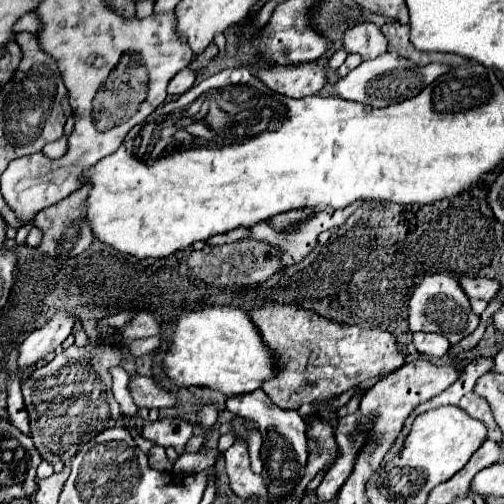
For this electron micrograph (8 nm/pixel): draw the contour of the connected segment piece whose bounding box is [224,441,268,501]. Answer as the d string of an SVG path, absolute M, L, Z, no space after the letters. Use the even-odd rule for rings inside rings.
M236 441L224 453L224 459L226 459L226 473L228 473L228 479L230 479L228 485L230 485L230 489L236 497L246 501L246 499L252 499L254 495L256 497L268 495L262 477L252 473L252 469L250 469L248 449L242 441Z

